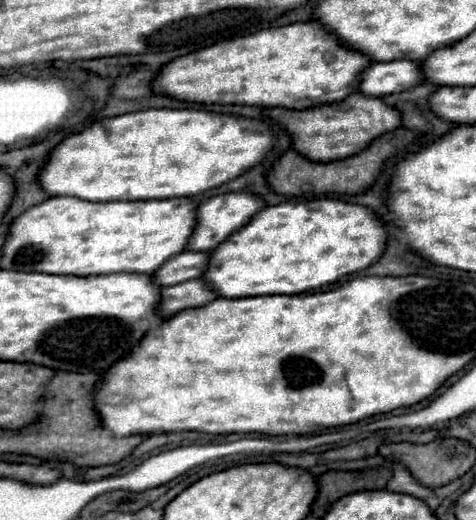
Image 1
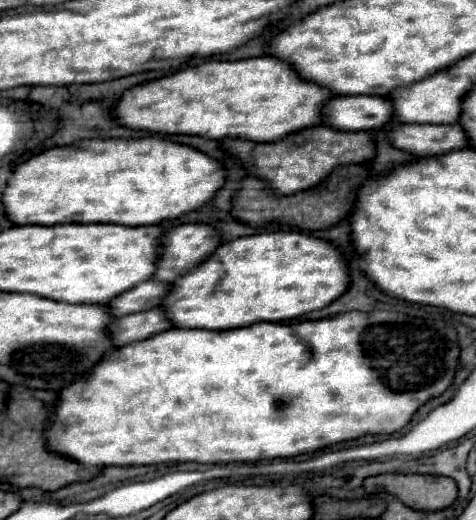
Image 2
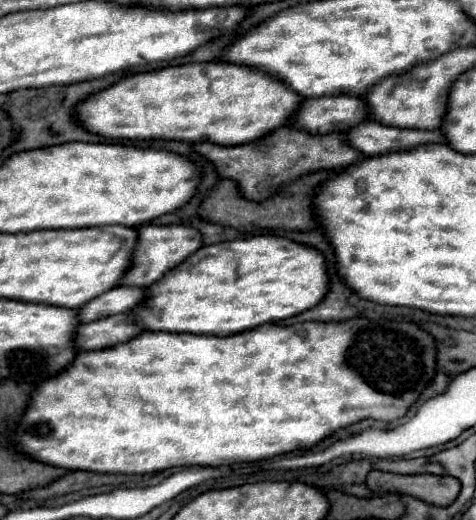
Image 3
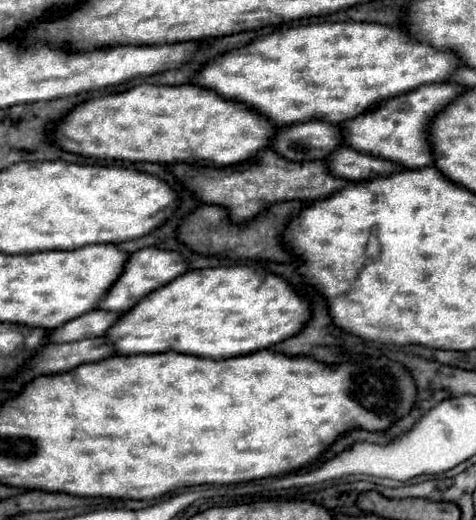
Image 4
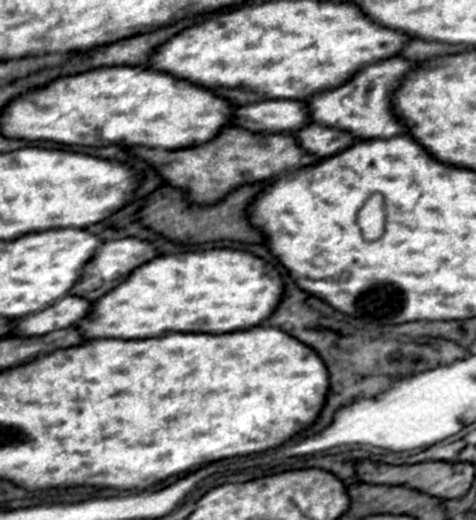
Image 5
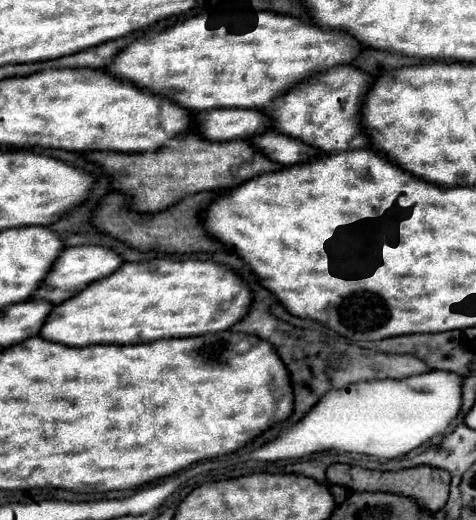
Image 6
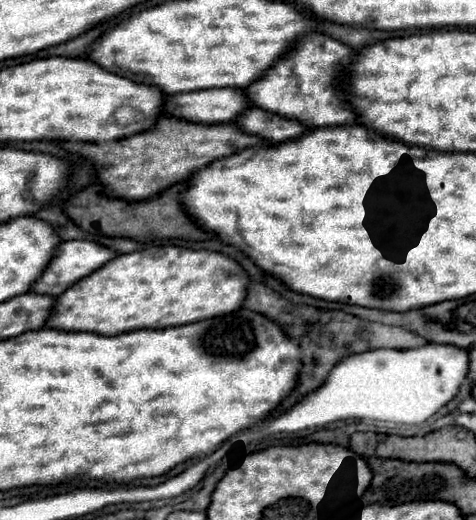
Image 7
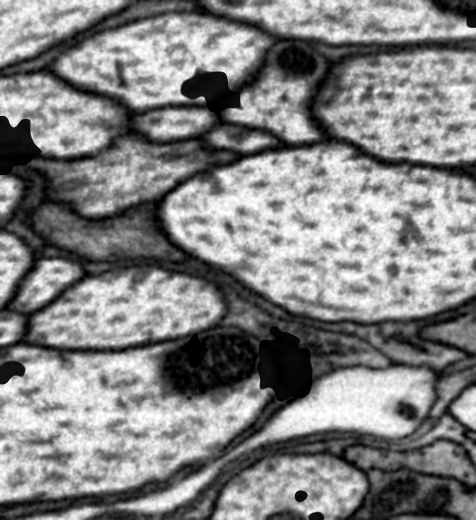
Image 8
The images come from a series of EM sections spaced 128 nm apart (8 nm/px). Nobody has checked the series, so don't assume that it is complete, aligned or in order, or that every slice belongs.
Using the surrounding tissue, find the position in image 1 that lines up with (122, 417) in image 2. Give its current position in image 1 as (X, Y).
(140, 394)

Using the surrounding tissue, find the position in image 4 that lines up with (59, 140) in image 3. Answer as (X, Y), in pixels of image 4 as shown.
(67, 156)

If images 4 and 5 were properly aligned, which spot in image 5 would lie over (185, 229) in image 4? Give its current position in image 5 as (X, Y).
(180, 209)

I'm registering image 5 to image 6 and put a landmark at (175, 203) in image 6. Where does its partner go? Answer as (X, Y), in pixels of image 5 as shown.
(189, 199)

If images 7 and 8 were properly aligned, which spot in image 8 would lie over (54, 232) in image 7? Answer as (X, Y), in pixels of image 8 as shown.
(52, 245)

